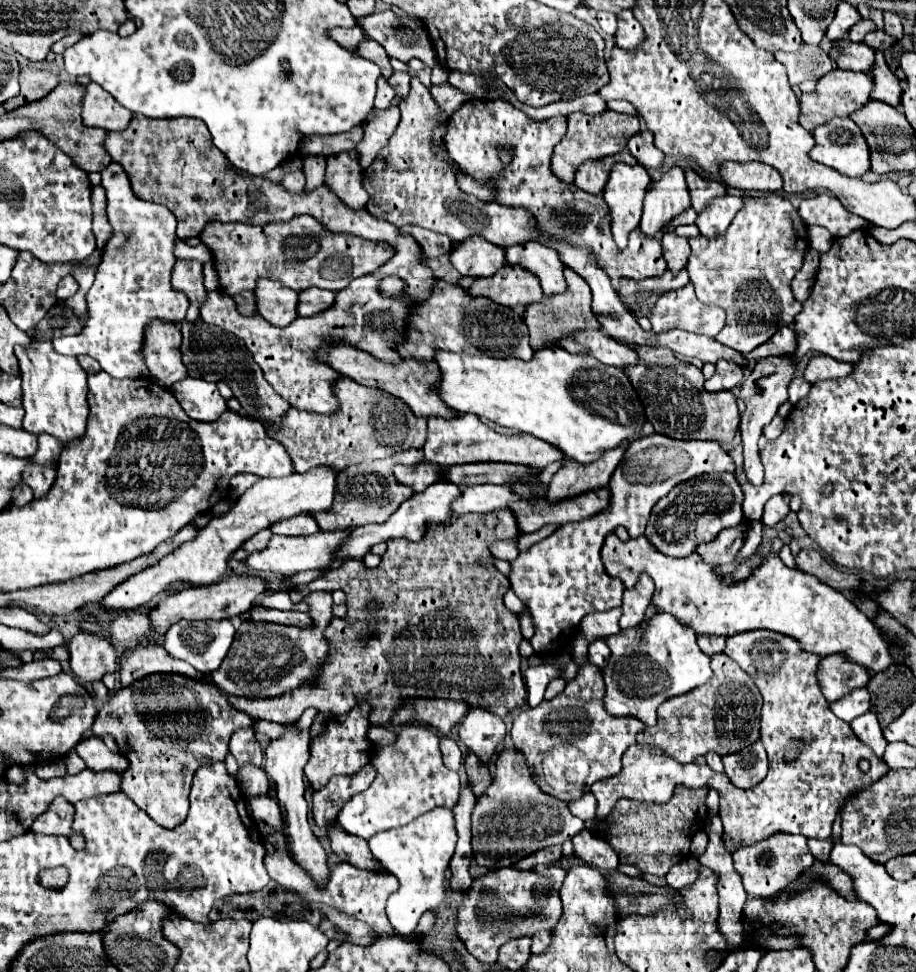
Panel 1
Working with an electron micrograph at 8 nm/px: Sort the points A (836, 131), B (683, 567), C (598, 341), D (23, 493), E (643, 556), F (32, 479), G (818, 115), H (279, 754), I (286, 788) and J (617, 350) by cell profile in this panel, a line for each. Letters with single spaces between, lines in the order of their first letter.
A
B E
C J
D
F
G
H I

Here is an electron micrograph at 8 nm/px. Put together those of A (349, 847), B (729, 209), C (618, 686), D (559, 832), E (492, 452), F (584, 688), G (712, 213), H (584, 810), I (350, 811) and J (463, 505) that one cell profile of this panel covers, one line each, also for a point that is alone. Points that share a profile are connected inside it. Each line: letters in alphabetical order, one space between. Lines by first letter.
A
B G
C
D
E
F
H
I
J

